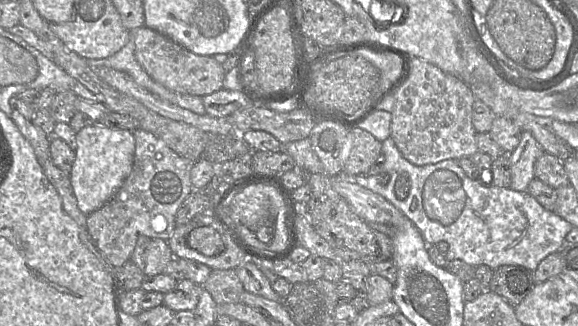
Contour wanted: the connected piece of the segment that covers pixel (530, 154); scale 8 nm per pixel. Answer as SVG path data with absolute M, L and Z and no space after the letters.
M523 131L519 145L511 152L511 189L527 192L529 183L535 178L536 160L543 153L533 135Z

